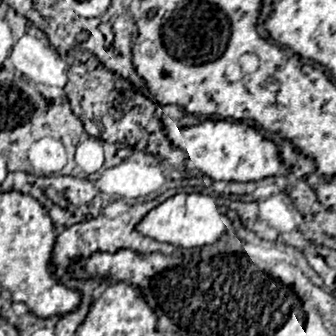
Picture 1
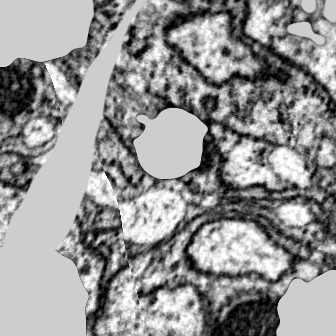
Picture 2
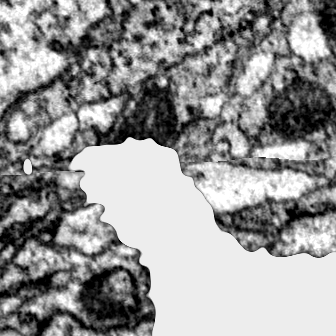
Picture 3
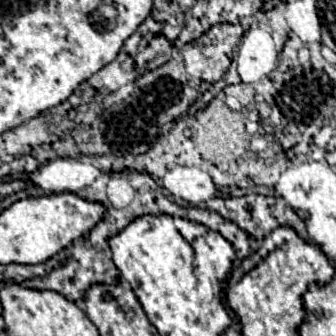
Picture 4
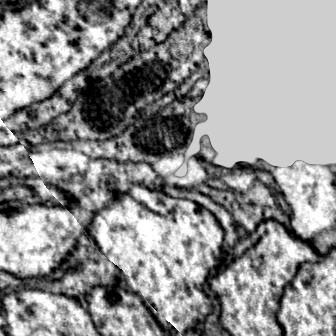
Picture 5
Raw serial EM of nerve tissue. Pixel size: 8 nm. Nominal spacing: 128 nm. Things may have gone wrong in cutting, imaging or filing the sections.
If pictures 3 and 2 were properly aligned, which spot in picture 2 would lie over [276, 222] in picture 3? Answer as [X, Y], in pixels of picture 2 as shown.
[88, 221]

